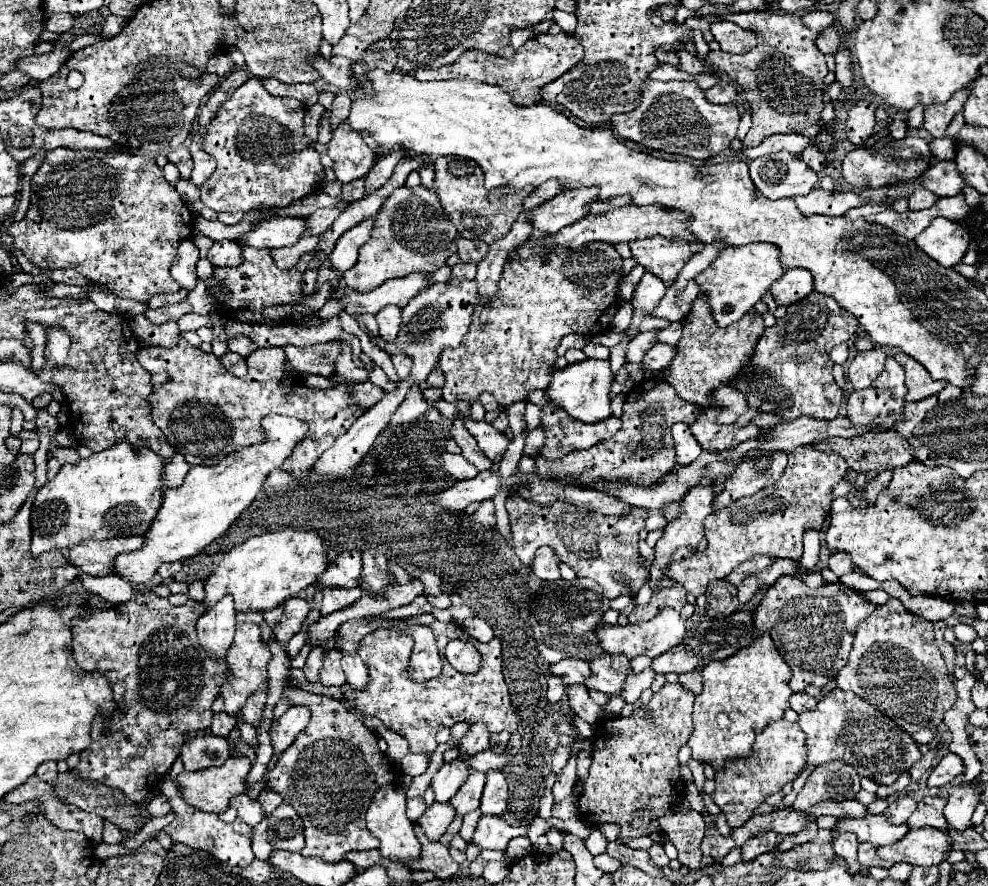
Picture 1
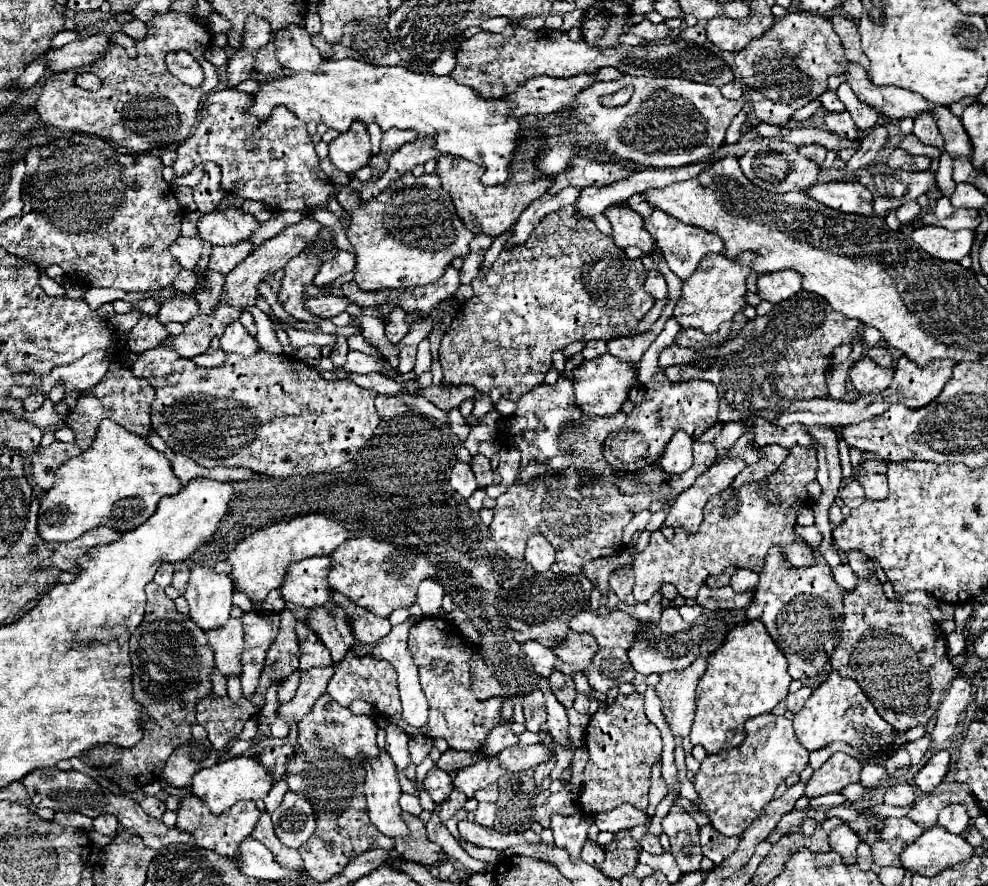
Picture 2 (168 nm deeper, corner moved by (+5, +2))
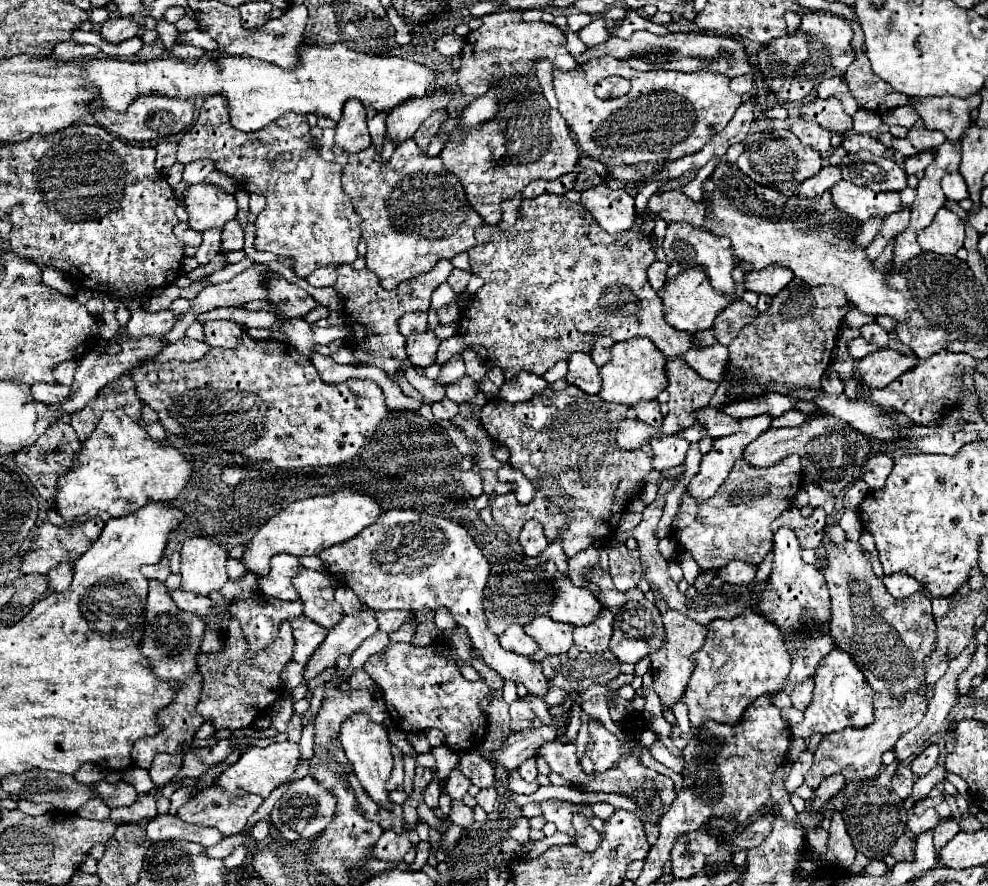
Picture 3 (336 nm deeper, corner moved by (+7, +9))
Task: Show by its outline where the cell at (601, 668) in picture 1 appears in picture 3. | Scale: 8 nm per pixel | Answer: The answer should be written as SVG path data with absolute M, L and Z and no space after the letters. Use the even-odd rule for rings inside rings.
M538 616L538 618L534 618L530 624L524 626L524 630L540 646L540 650L534 656L530 656L530 658L536 658L538 662L548 658L548 656L566 654L570 650L570 646L572 646L574 626L572 624L554 622L550 616Z

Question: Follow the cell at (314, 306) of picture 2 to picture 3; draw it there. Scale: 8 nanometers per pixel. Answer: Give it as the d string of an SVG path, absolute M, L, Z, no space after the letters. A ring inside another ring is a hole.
M270 274L268 278L268 288L270 288L270 296L268 300L276 306L276 310L286 316L286 318L300 318L306 316L308 312L312 312L318 302L302 288L286 282L280 274Z

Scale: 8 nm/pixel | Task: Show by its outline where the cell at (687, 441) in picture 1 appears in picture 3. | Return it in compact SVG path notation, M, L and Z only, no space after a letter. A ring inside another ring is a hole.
M668 436L662 440L650 442L654 452L654 468L656 470L670 470L684 462L688 452L688 440L682 436Z

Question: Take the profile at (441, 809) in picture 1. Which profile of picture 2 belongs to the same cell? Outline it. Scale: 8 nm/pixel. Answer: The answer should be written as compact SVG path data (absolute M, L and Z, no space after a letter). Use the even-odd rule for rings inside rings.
M454 789L454 791L450 793L450 797L442 803L440 819L442 819L442 821L448 821L448 819L458 811L458 809L462 809L462 807L464 807L466 799L468 799L468 797L464 797L464 793L460 793L460 789Z

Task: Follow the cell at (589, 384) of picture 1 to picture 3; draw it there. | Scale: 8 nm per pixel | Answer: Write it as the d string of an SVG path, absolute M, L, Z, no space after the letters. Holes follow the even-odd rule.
M648 338L616 342L610 348L610 360L600 366L600 378L602 390L598 392L598 398L626 406L632 406L640 400L654 400L668 384L664 372L664 356Z

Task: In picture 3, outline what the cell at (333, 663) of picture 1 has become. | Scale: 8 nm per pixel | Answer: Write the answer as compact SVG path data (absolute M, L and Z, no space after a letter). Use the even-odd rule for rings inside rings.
M304 614L290 618L292 630L294 630L294 662L306 664L310 660L310 654L318 648L318 642L322 642L322 638L326 638L326 630L322 630L322 626L318 626L316 622L312 622L310 618L306 618Z

